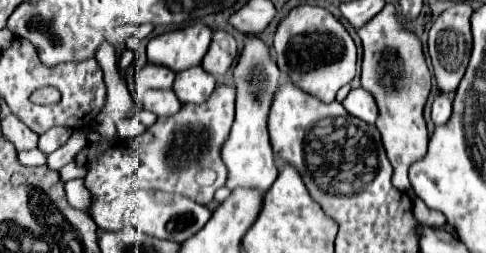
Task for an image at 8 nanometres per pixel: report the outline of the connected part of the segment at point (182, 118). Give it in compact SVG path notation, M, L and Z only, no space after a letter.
M217 85L213 89L213 95L205 103L201 105L185 103L179 109L179 113L171 117L157 117L157 121L143 135L129 141L117 141L113 147L103 151L95 163L87 165L89 173L85 177L85 185L95 195L93 213L91 213L95 223L101 229L109 229L109 231L125 229L127 223L131 225L133 213L143 201L143 193L173 193L173 195L189 197L195 203L207 205L213 199L213 193L219 187L223 187L227 181L227 167L221 159L221 147L225 143L225 137L229 137L233 115L235 115L233 87Z

